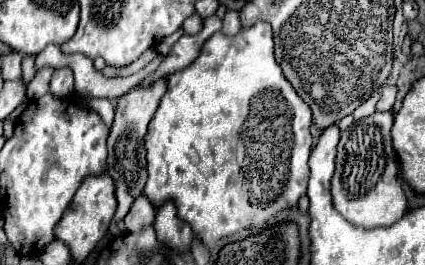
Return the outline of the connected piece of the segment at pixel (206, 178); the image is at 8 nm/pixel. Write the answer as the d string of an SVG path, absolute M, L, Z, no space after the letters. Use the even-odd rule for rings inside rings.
M257 22L255 26L249 28L241 28L235 36L225 36L223 32L213 34L205 44L203 50L199 54L199 58L195 58L195 62L171 76L167 76L167 92L161 98L161 104L153 116L153 120L149 122L149 130L145 134L145 148L147 148L147 184L145 184L145 196L149 198L149 202L159 208L161 204L165 204L167 200L171 200L177 206L177 216L181 220L185 220L187 224L191 224L195 236L205 244L205 248L213 248L219 240L237 234L245 228L265 228L267 222L281 210L289 210L293 206L297 206L299 198L307 192L307 178L311 174L309 170L309 154L311 154L311 108L295 94L293 86L287 82L287 78L281 72L281 66L275 60L275 52L273 52L273 32L269 22Z

